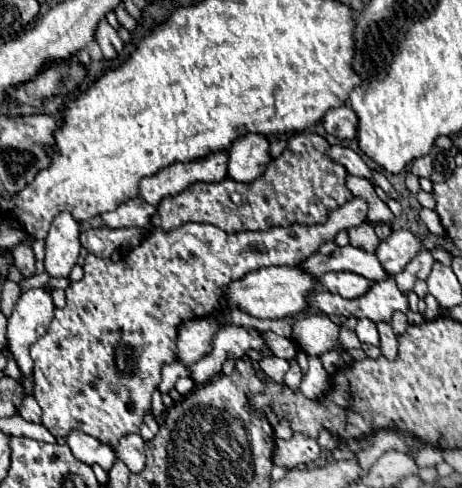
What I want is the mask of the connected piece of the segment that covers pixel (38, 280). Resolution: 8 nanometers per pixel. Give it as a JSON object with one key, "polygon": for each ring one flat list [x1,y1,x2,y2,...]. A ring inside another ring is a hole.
{"polygon":[[43,272,41,274,34,274,29,278,26,278,20,282,18,282,18,286,22,293,27,291,27,289,43,287,48,284,51,277,47,272]]}

